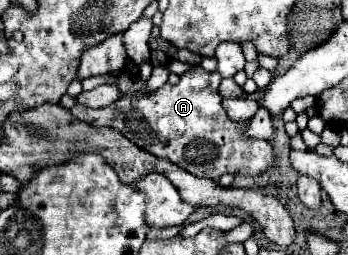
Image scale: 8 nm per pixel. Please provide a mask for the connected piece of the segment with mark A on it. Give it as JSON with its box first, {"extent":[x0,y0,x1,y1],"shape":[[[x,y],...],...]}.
{"extent":[72,65,274,181],"shape":[[[198,65],[186,71],[176,85],[164,83],[152,93],[146,91],[146,81],[132,71],[122,69],[116,77],[120,87],[118,101],[102,109],[76,105],[72,107],[72,115],[94,127],[114,127],[144,151],[168,159],[196,177],[208,177],[214,181],[226,173],[254,177],[272,167],[274,151],[270,143],[244,137],[248,125],[236,123],[226,115],[222,97],[218,95],[218,71],[210,73]]]}

